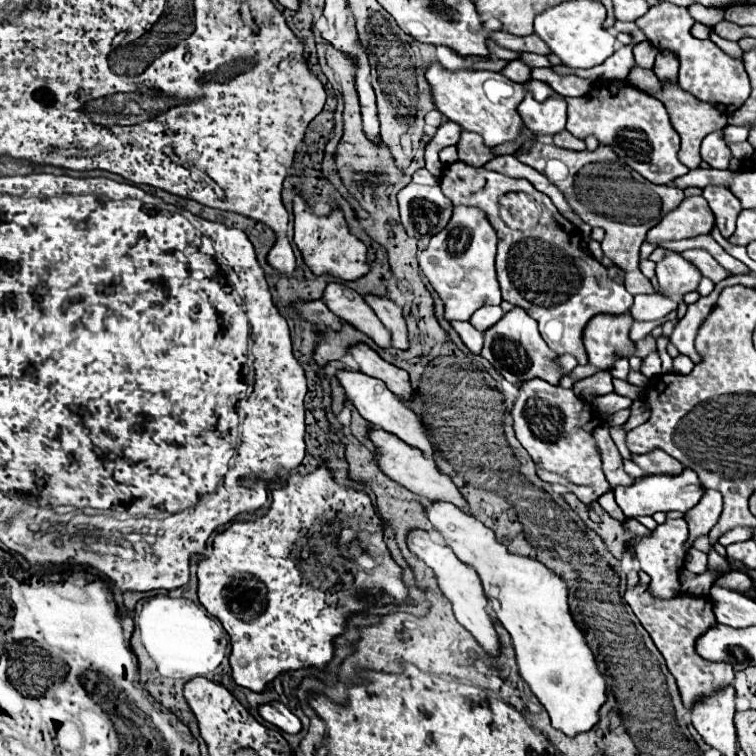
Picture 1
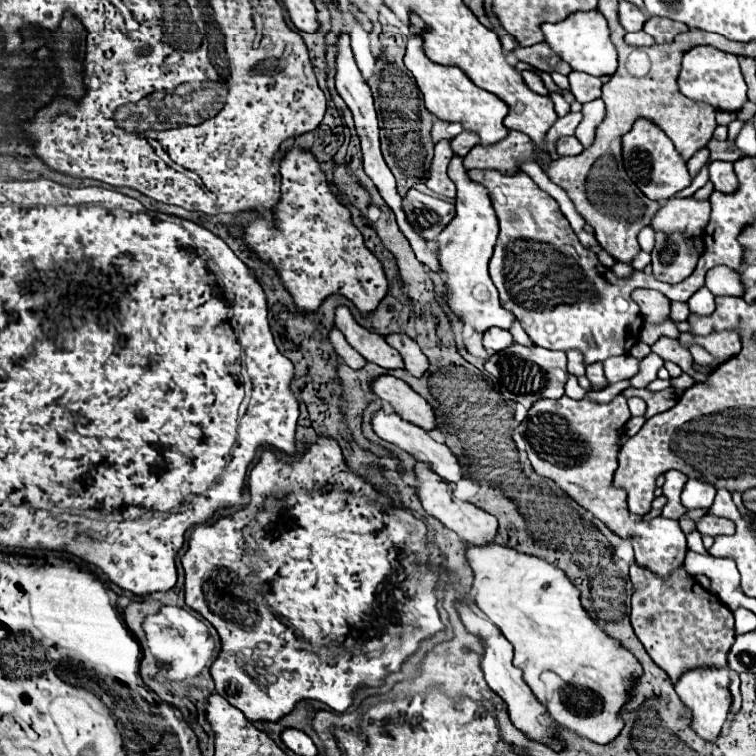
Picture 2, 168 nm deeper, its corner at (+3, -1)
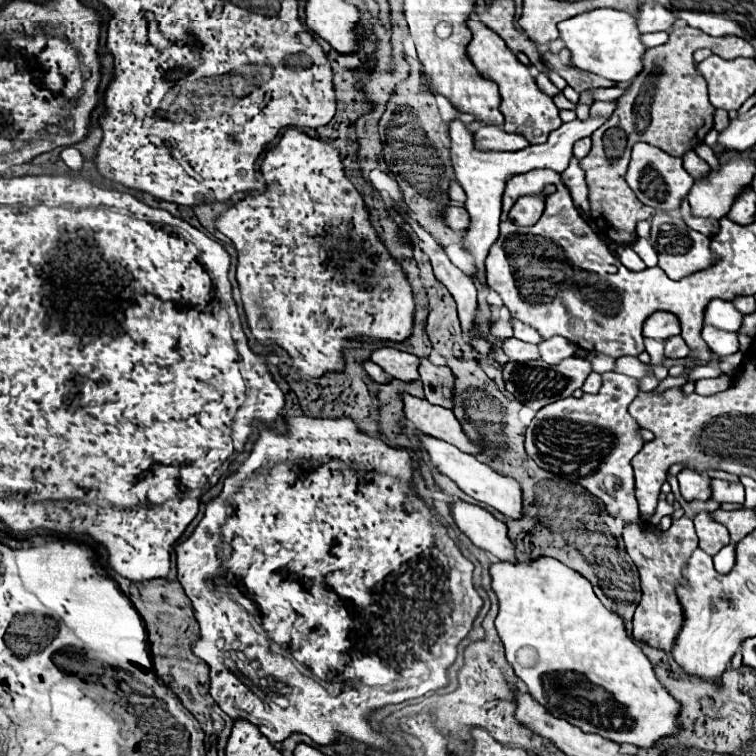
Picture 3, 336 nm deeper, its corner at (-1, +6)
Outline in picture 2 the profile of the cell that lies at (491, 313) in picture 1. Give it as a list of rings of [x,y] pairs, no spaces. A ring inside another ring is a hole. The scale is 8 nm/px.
[[[491,328],[491,330],[487,330],[485,334],[483,334],[483,346],[485,346],[485,350],[487,350],[487,354],[495,354],[495,352],[499,352],[499,350],[505,350],[505,348],[509,348],[509,346],[513,346],[513,336],[511,336],[511,332],[505,332],[505,330],[495,330],[495,328]]]

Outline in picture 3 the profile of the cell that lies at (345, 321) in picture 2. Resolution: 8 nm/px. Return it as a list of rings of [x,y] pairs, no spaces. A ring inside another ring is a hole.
[[[385,345],[385,347],[371,351],[371,361],[377,363],[383,371],[387,371],[391,377],[397,377],[401,381],[419,379],[419,373],[417,373],[419,357],[415,357],[411,353]]]

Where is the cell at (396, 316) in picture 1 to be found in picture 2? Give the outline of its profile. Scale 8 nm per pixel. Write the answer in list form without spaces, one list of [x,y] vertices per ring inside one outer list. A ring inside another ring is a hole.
[[[391,334],[385,340],[401,354],[401,358],[405,362],[405,368],[415,378],[421,378],[429,370],[427,356],[421,352],[421,348],[417,346],[417,342],[413,342],[409,336],[405,336],[405,334]]]

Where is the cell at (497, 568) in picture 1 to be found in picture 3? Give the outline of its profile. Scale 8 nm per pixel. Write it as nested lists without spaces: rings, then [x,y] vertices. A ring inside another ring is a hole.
[[[537,557],[537,559],[531,559],[531,561],[517,561],[517,563],[507,563],[507,561],[497,561],[489,567],[489,573],[491,573],[491,589],[495,591],[497,595],[497,601],[499,601],[499,615],[495,619],[495,627],[497,627],[497,633],[505,645],[505,655],[507,655],[507,661],[509,665],[513,667],[515,675],[527,685],[529,693],[555,717],[559,719],[567,719],[571,725],[579,727],[581,731],[585,733],[599,733],[601,737],[607,737],[615,743],[629,743],[629,745],[637,745],[637,747],[651,747],[657,739],[665,737],[665,735],[673,735],[675,733],[675,723],[677,723],[677,715],[679,715],[679,703],[665,691],[665,687],[657,681],[655,673],[653,673],[653,667],[649,663],[649,659],[645,657],[645,653],[629,639],[625,627],[623,627],[623,621],[613,615],[601,601],[599,597],[595,595],[591,583],[581,575],[577,573],[575,569],[563,565],[561,561],[553,559],[553,557]]]

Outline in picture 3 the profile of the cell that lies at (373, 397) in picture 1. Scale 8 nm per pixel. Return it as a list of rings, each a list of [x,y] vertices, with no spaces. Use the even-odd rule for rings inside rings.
[[[417,433],[417,439],[423,445],[423,449],[431,455],[431,463],[443,475],[447,475],[449,479],[453,479],[459,485],[461,491],[465,491],[467,495],[471,495],[473,499],[477,499],[481,503],[487,503],[489,507],[501,511],[507,517],[513,517],[513,519],[521,517],[521,505],[523,505],[523,501],[521,501],[521,487],[519,487],[517,481],[499,475],[489,465],[481,463],[475,455],[467,455],[467,453],[459,451],[455,445],[451,445],[447,441],[439,441],[439,439],[435,439],[431,435],[423,435],[423,433]]]

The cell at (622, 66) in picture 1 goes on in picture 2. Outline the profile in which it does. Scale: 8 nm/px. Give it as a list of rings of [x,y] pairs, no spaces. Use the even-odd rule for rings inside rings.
[[[635,32],[635,34],[627,34],[625,36],[625,42],[627,44],[635,44],[635,46],[653,46],[655,40],[647,34],[647,32]]]

